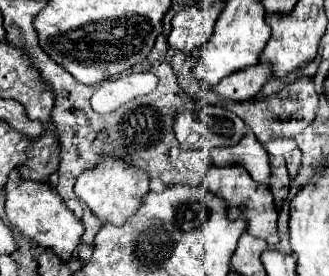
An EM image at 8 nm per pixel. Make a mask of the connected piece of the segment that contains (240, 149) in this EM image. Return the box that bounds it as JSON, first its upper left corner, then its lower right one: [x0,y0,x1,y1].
[210,132,270,184]

